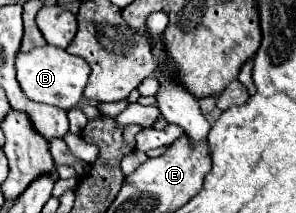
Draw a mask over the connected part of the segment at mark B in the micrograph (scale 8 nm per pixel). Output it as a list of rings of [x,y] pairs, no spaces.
[[[46,44],[42,48],[34,48],[26,54],[18,54],[16,72],[18,72],[20,88],[30,100],[70,110],[82,98],[82,90],[84,90],[88,76],[90,76],[90,66],[82,58],[72,56],[62,48]]]

